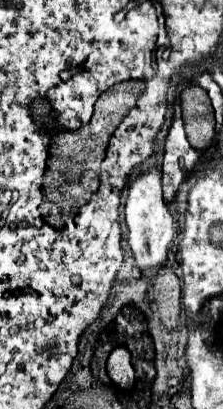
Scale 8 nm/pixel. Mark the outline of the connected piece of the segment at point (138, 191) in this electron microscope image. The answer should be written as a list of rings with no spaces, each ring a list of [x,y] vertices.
[[[151,169],[149,173],[131,181],[127,203],[125,203],[125,221],[129,227],[127,241],[129,241],[129,247],[133,251],[135,263],[141,269],[141,273],[153,273],[161,269],[167,261],[169,243],[173,241],[175,231],[173,231],[173,219],[171,219],[169,207],[165,205],[163,195],[161,195],[159,169]]]

